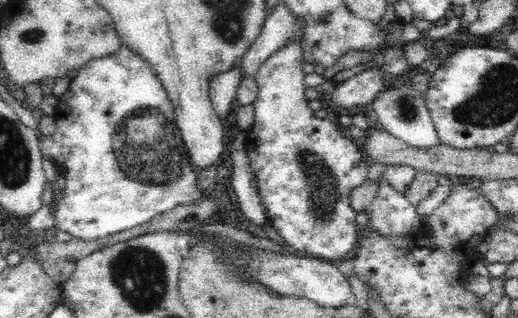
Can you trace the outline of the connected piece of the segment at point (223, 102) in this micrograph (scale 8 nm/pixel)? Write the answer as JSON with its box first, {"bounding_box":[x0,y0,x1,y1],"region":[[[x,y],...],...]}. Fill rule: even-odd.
{"bounding_box":[208,67,242,120],"region":[[[237,67],[214,74],[210,78],[208,95],[221,120],[225,120],[231,114],[236,90],[242,80],[241,68]]]}

